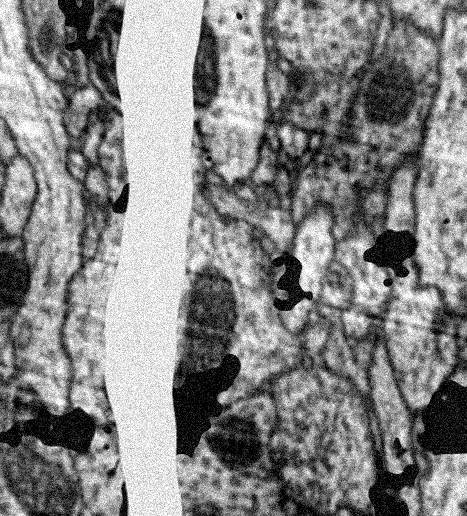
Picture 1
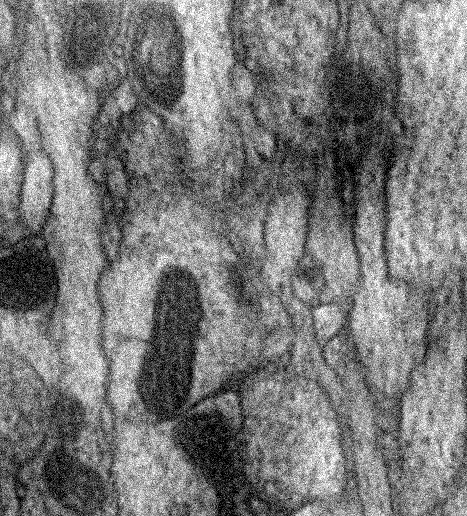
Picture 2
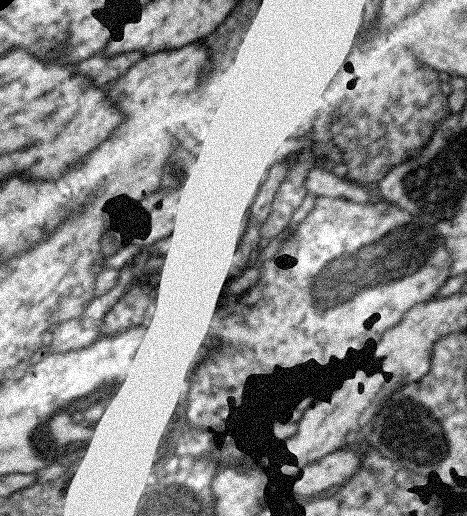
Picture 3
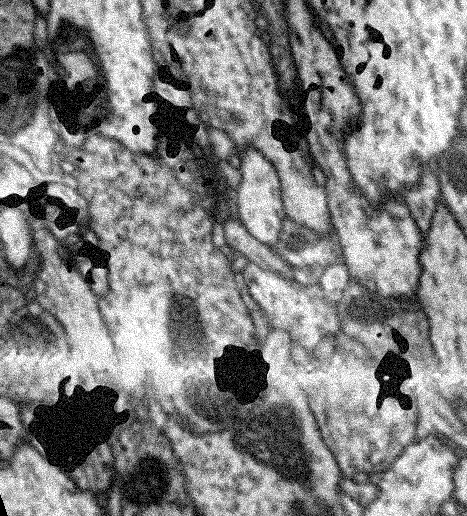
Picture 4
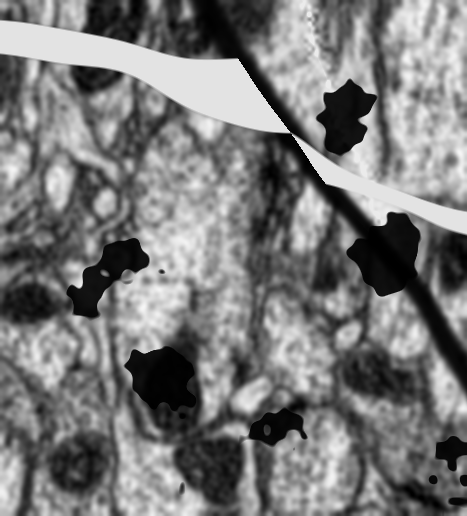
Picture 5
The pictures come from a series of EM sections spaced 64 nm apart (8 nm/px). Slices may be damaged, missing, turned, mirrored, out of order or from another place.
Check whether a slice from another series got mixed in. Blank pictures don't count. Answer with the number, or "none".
none

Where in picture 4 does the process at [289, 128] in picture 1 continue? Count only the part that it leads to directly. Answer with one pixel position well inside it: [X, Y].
[223, 147]

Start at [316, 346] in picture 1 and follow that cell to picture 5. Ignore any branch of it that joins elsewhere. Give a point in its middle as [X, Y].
[248, 400]

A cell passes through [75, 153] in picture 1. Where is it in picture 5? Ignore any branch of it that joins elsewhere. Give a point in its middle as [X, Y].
[106, 202]

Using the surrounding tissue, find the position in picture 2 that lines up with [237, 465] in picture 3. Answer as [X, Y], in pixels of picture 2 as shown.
[86, 118]

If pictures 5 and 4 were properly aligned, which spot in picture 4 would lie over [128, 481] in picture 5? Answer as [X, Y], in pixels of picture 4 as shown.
[199, 478]

